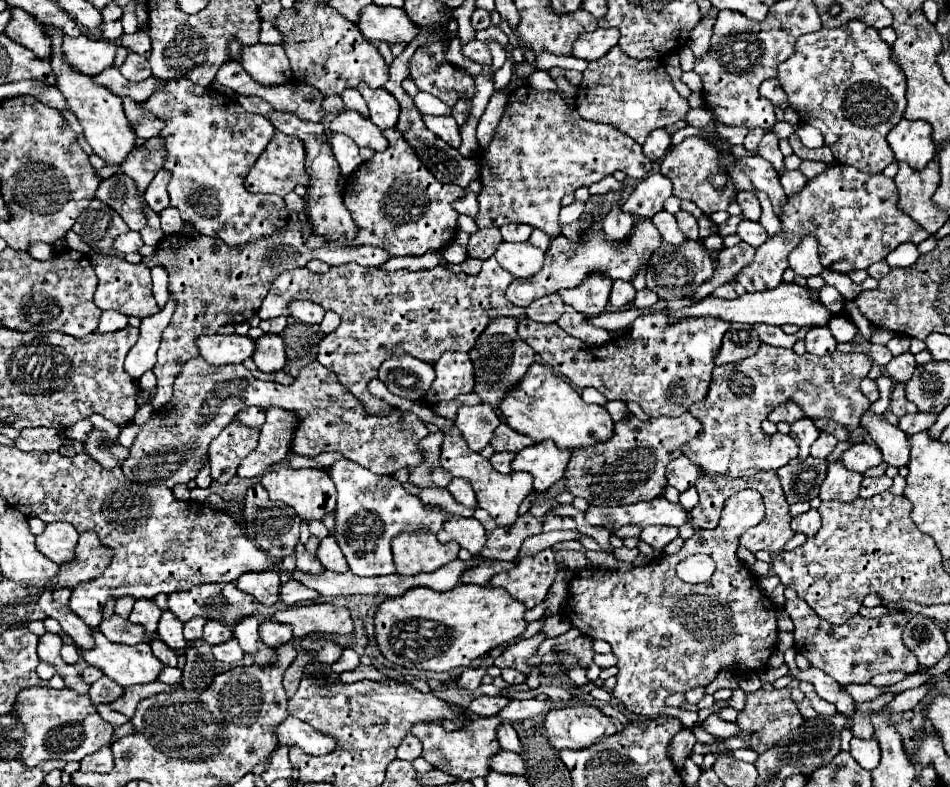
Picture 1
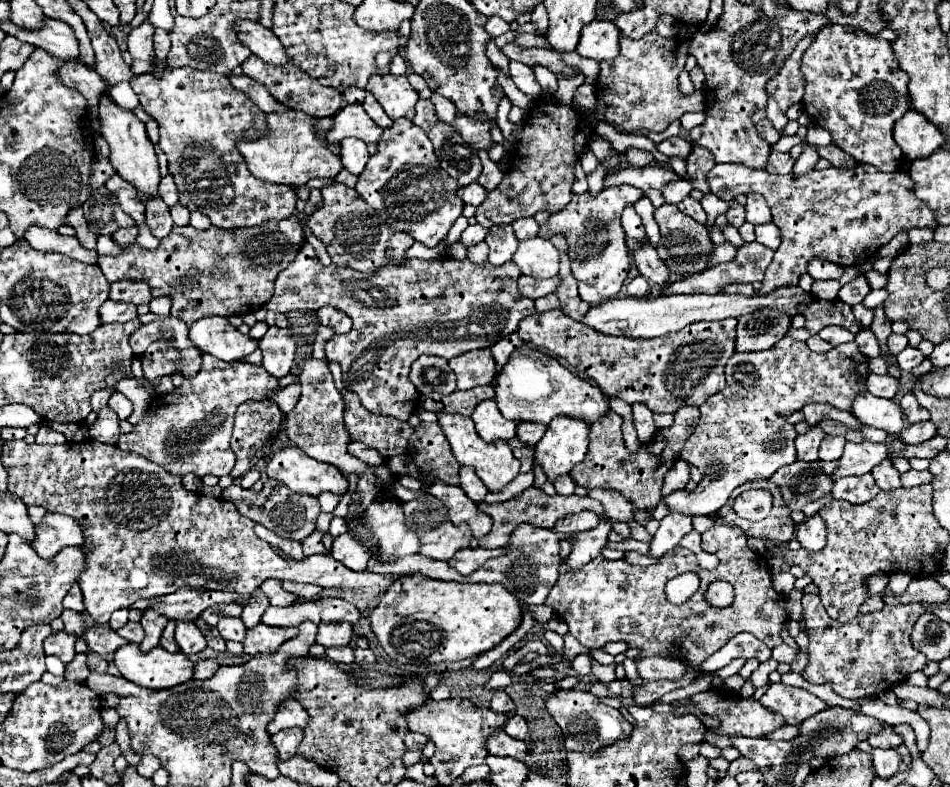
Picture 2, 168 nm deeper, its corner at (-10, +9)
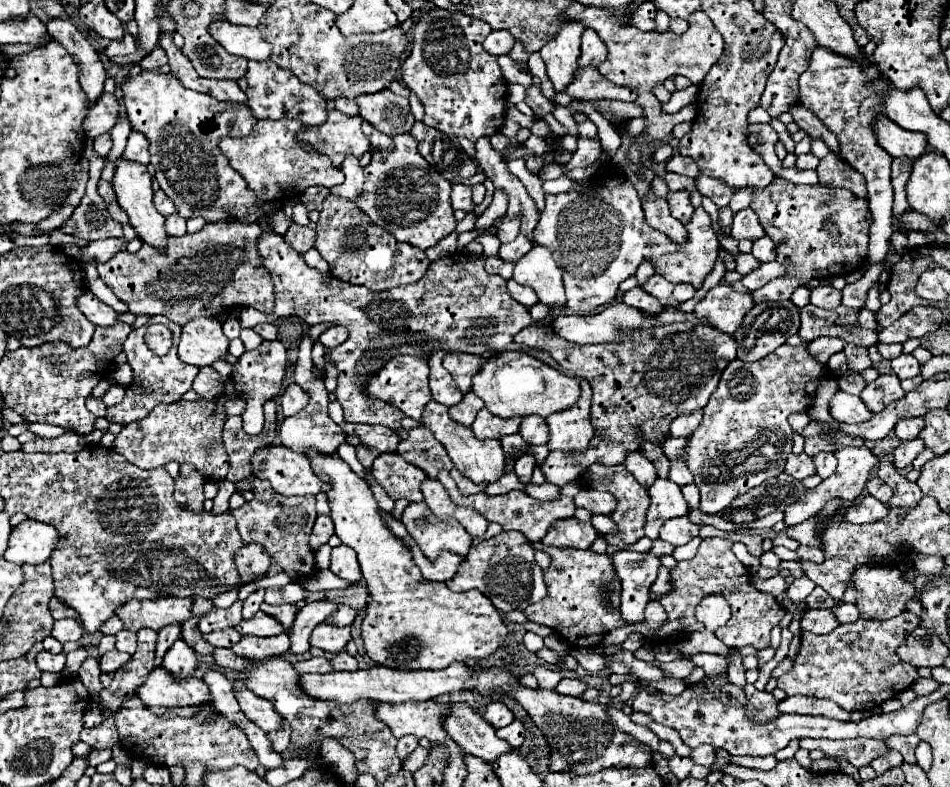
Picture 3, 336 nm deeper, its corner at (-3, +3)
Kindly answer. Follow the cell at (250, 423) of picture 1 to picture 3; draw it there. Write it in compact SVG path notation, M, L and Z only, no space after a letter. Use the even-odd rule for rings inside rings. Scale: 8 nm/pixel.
M292 383L286 387L286 391L282 395L282 413L286 417L296 415L306 403L308 403L308 395L304 393L304 389L300 389L296 383Z

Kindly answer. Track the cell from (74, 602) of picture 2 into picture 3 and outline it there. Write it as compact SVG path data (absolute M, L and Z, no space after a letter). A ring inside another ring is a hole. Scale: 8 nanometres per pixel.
M54 597L54 599L50 601L50 609L52 609L54 619L66 619L66 617L78 619L78 613L76 613L72 607L68 607L64 601L58 601L58 597Z

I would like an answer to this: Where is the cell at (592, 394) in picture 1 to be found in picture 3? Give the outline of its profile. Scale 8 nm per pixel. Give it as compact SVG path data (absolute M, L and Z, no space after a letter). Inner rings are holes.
M640 451L630 453L630 455L624 459L624 467L626 467L644 487L650 487L652 481L658 477L658 475L656 475L656 467L652 465L652 461L648 461Z

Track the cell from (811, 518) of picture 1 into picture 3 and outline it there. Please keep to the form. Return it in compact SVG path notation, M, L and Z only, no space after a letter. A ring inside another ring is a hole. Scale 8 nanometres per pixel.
M800 545L798 549L796 549L796 553L798 553L798 557L800 559L806 559L806 561L814 561L814 563L822 563L824 561L824 553L822 553L822 549L818 549L818 547L810 547L810 545Z

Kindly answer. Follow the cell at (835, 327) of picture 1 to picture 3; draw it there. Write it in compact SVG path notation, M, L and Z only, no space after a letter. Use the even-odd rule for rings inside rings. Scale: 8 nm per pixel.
M866 307L858 311L858 325L862 329L878 329L878 323L876 323L876 317L872 311L868 311Z

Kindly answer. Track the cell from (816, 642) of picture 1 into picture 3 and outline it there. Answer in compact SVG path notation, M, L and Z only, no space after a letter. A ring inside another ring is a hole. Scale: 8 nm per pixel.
M904 611L892 621L858 619L856 623L840 625L828 635L802 633L794 667L778 679L778 687L786 695L812 695L818 699L830 699L846 711L872 711L886 699L892 699L900 691L908 689L918 679L916 667L900 661L896 653L900 643L918 625L920 617Z

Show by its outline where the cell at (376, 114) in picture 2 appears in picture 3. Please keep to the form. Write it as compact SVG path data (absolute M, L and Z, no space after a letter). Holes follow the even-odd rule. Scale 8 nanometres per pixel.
M362 121L362 131L370 139L372 149L392 149L392 145L394 145L392 137L380 133L374 125L368 125L368 121Z

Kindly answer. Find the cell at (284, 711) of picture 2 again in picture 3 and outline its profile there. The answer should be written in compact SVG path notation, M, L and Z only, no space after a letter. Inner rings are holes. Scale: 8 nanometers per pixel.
M262 699L260 703L262 703L262 709L242 709L244 715L252 723L256 723L260 729L264 729L266 733L280 729L280 725L284 723L284 719L274 711L274 707L266 699Z

